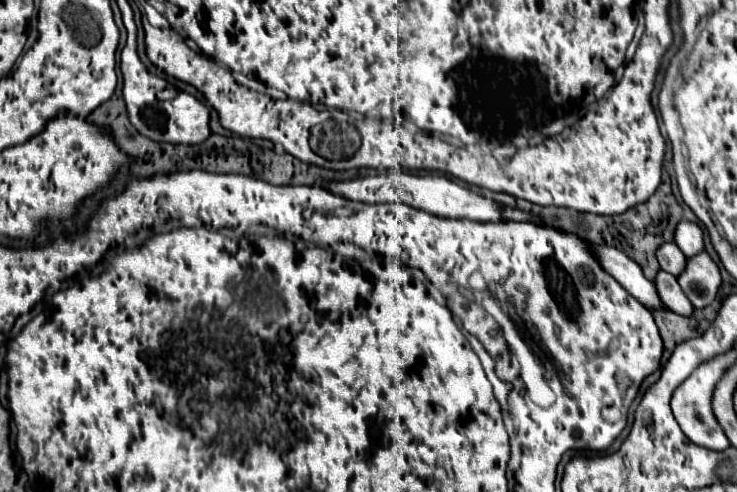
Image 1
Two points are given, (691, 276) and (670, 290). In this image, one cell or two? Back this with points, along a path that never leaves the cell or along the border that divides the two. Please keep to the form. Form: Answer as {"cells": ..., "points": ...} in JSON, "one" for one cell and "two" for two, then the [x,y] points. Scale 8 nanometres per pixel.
{"cells":"two","points":[[677,276],[677,282],[680,284],[682,291],[684,291],[686,297],[688,297],[690,303],[694,306],[695,310]]}

